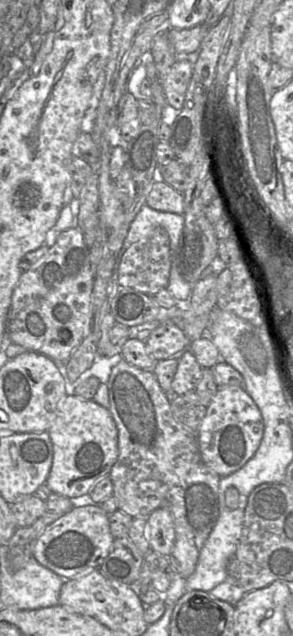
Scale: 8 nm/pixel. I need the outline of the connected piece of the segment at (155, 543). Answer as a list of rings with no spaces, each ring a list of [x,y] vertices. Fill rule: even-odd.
[[[160,507],[149,514],[147,535],[151,550],[162,555],[170,555],[175,541],[175,528],[169,509]]]

